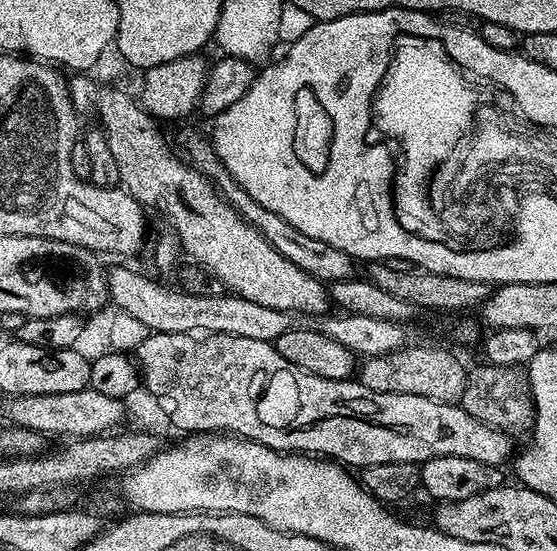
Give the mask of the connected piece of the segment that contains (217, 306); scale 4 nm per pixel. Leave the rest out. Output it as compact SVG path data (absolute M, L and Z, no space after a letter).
M111 266L106 273L106 290L109 302L115 303L118 311L128 313L128 317L137 317L144 325L148 325L151 333L235 335L252 337L252 341L273 343L280 333L288 333L300 323L299 316L293 311L267 309L264 305L256 305L256 301L248 301L233 293L193 295L181 289L172 291L130 267Z

